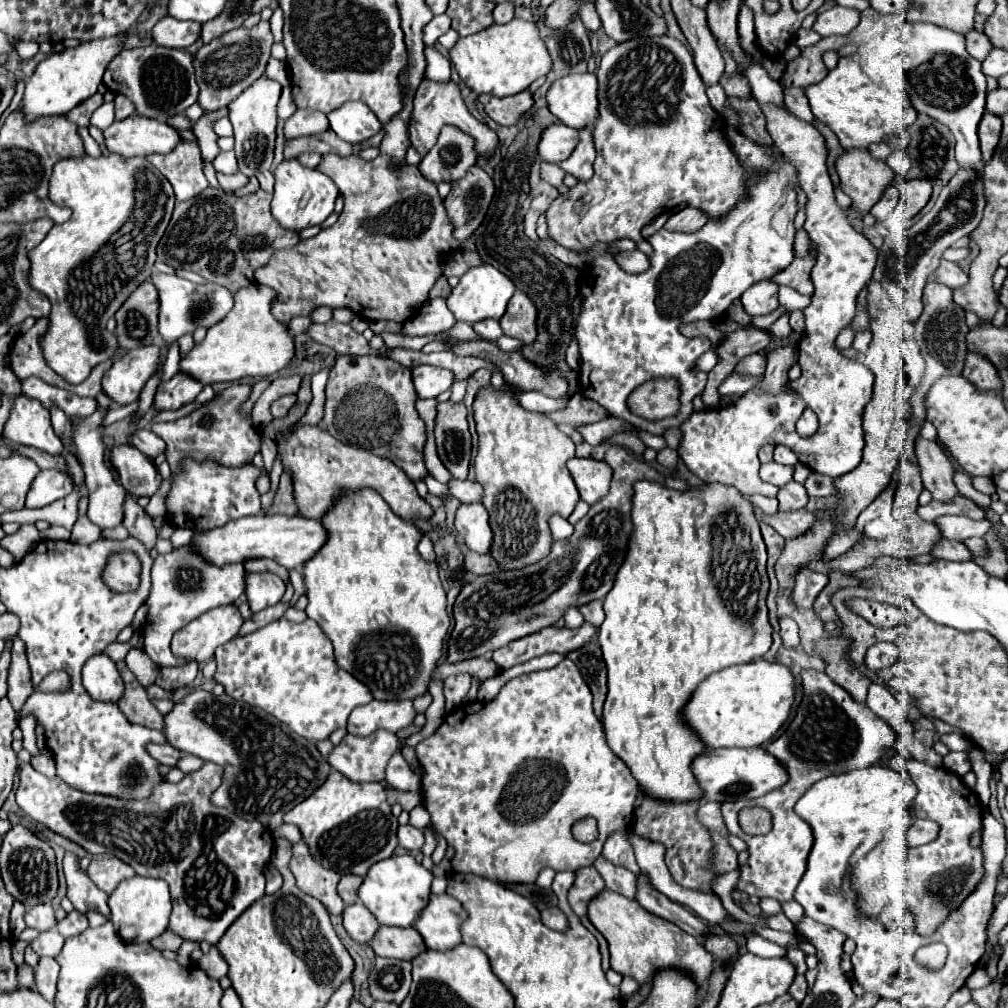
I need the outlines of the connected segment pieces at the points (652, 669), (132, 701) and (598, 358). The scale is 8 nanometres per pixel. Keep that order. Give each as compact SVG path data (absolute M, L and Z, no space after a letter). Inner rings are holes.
M639 480L633 486L635 486L633 488L635 490L633 508L631 508L633 532L629 534L627 554L615 576L615 584L609 590L609 594L605 596L603 608L605 608L607 618L599 628L599 644L603 650L607 674L609 674L609 692L607 692L607 700L603 706L603 728L607 730L605 736L607 736L609 748L617 756L621 756L621 760L629 766L631 774L641 784L641 788L645 788L645 792L649 796L663 798L663 800L699 800L701 790L697 788L697 780L693 778L689 764L699 752L703 752L705 746L681 720L681 708L689 700L689 696L697 688L697 684L701 680L705 680L709 674L723 670L727 666L759 660L771 648L771 632L773 630L767 620L767 606L765 606L765 598L767 598L767 590L769 590L769 578L767 578L767 570L765 570L767 550L765 550L765 542L763 542L763 536L759 530L759 520L755 518L755 504L747 496L743 496L735 486L717 482L717 484L695 486L689 490L671 490L663 484L649 482L649 480Z
M117 662L117 670L125 682L125 696L121 698L121 704L119 704L121 712L133 724L155 728L163 732L165 730L163 714L151 704L145 688L137 682L137 678L133 676L133 672L127 668L125 662Z
M729 124L725 126L725 140L729 141L737 160L747 170L759 172L745 180L745 196L723 216L709 218L707 224L695 232L683 234L683 232L669 232L661 228L649 238L649 244L653 246L653 252L649 256L649 270L641 274L627 274L623 272L615 258L611 254L595 258L591 268L583 272L581 276L581 288L579 294L583 298L583 312L579 316L577 324L577 340L579 340L579 352L581 352L581 370L579 370L579 386L583 396L599 402L605 410L609 410L611 416L621 418L641 430L647 430L651 434L663 434L667 428L677 428L681 422L693 412L691 400L701 394L703 378L693 374L695 360L711 348L709 338L697 336L697 338L685 338L679 332L679 326L689 320L717 320L723 318L727 308L733 304L735 298L739 298L749 286L755 282L767 280L787 268L793 262L793 218L799 210L797 204L797 186L799 176L797 168L789 162L789 158L779 152L775 146L759 146L753 140L747 140L745 136L733 130ZM651 370L661 372L661 376L669 376L677 380L679 384L679 412L675 416L663 418L663 420L643 420L635 414L631 414L627 406L629 394L651 380Z

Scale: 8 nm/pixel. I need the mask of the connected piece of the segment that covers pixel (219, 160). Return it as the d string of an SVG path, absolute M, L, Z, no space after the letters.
M229 150L229 152L219 152L217 158L213 160L213 166L217 172L223 172L223 174L235 174L237 172L237 158L235 158L235 152Z

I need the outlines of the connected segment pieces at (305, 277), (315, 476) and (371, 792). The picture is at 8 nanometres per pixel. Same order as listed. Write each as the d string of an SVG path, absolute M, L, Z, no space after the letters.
M323 154L317 170L335 182L345 200L345 208L331 228L323 228L317 236L301 240L297 248L275 252L265 268L255 270L255 282L275 290L277 300L273 300L271 308L279 322L289 322L293 316L307 316L319 306L349 308L367 322L405 322L427 300L429 290L439 278L439 256L457 248L475 248L473 240L465 244L453 240L453 224L447 218L437 186L429 184L417 166L397 168L397 172L393 172L387 156L377 156L373 162L365 162L359 156L341 158L337 154Z
M319 426L297 428L287 434L285 440L279 436L277 444L283 466L289 468L293 474L293 488L299 512L305 518L323 518L333 508L333 502L337 502L343 494L357 492L361 488L377 490L391 506L391 510L407 522L429 520L433 516L431 504L417 494L415 484L409 480L409 476L405 476L405 472L401 472L401 468L397 468L385 458L373 456L371 452L341 444L337 438L329 436L329 432Z
M337 770L329 774L329 780L313 792L307 800L297 804L285 814L287 824L295 824L301 830L303 842L309 846L313 860L339 874L365 876L367 870L393 856L397 844L399 822L391 814L391 804L381 784L357 784L345 780Z

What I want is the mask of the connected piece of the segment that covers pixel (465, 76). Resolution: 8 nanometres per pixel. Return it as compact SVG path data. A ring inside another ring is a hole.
M515 18L505 26L489 26L485 32L477 32L459 42L449 50L451 62L461 80L477 94L511 96L527 90L537 78L547 76L553 68L553 60L547 46L533 22Z

